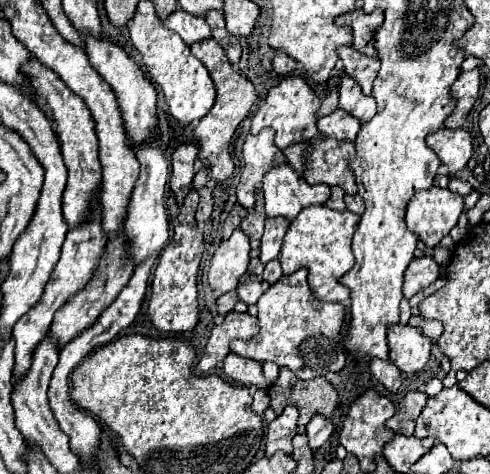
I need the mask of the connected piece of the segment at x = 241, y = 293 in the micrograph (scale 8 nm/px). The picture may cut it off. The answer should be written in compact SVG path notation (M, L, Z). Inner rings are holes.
M246 274L246 276L240 280L236 292L238 292L238 298L240 298L242 302L246 302L246 304L256 304L258 298L262 296L262 292L264 292L264 290L262 290L262 280L256 278L256 276Z

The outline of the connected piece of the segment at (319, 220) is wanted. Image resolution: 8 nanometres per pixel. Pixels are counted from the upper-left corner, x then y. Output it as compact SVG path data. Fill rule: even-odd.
M308 206L290 222L280 250L280 264L284 274L294 274L300 268L308 268L308 284L316 298L324 302L346 302L350 298L348 288L340 284L340 278L354 266L352 236L356 232L360 216L352 212L336 212L328 206Z

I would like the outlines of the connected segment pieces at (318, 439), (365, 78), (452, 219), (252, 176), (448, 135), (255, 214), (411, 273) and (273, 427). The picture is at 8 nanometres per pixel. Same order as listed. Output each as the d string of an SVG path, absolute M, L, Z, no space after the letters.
M314 414L312 420L310 420L308 426L306 426L306 434L308 434L308 438L310 438L310 448L320 448L320 446L324 446L324 442L332 436L332 432L334 432L332 422L330 422L328 418L320 416L320 414Z
M338 48L338 56L344 62L344 72L354 78L366 96L372 94L372 84L380 70L380 60L356 52L356 48Z
M428 188L418 192L406 208L406 226L428 246L436 248L442 236L446 236L464 212L462 196L444 188Z
M264 128L258 136L248 134L244 140L244 170L238 182L238 202L244 208L254 206L254 190L262 184L264 172L288 164L284 152L274 144L272 128Z
M440 128L428 136L426 144L440 156L442 164L446 164L452 174L462 170L472 154L472 138L466 130Z
M256 190L256 206L248 212L248 216L242 220L240 228L246 232L246 236L250 238L250 246L258 248L260 246L260 238L262 238L262 230L264 230L264 198L262 198L262 190Z
M430 254L424 258L414 258L408 272L404 274L404 296L412 298L420 290L428 288L440 276L442 276L440 264Z
M286 406L284 412L268 424L266 456L272 456L276 450L282 450L286 454L292 452L292 438L296 436L296 420L298 410L294 406Z

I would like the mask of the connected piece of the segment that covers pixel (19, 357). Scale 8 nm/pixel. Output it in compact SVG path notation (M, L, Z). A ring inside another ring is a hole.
M96 212L96 224L88 224L88 228L76 228L76 232L66 234L66 240L64 240L62 252L60 252L60 260L50 274L50 280L44 288L42 298L32 306L32 310L28 310L16 322L16 326L12 330L12 338L16 342L16 348L14 348L14 362L16 362L14 364L14 378L16 380L22 380L28 374L34 350L48 334L48 328L52 324L54 314L68 302L68 298L72 298L76 292L84 290L86 284L92 280L94 270L100 260L100 252L104 252L104 236L100 236L100 212Z

